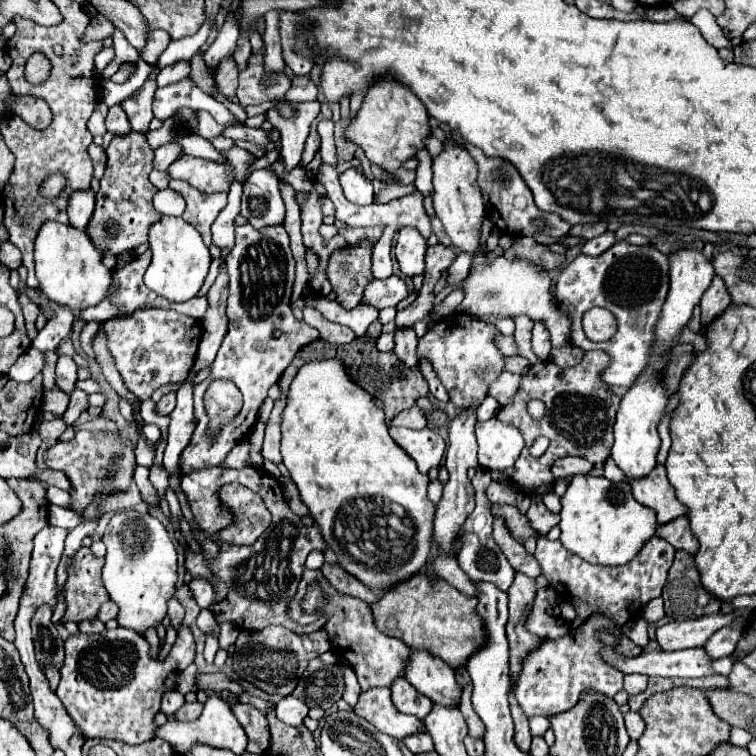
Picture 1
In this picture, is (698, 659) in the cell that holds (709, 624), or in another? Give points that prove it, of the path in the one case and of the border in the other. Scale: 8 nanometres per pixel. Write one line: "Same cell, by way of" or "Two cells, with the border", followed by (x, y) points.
Two cells, with the border (660, 649), (664, 652), (673, 652), (678, 650), (703, 647)

